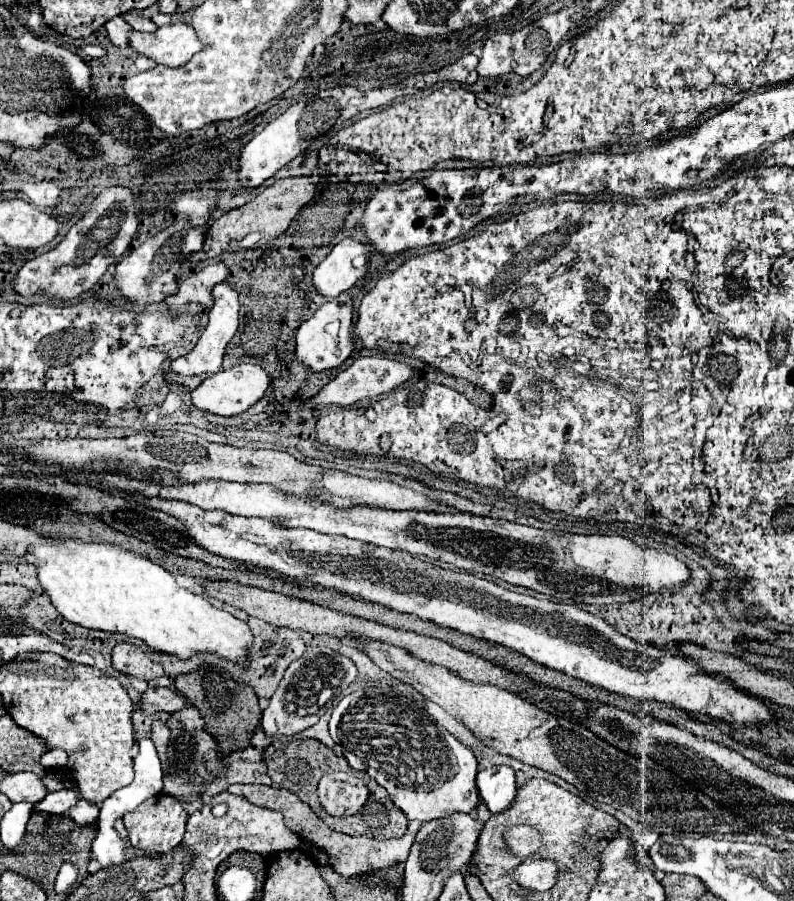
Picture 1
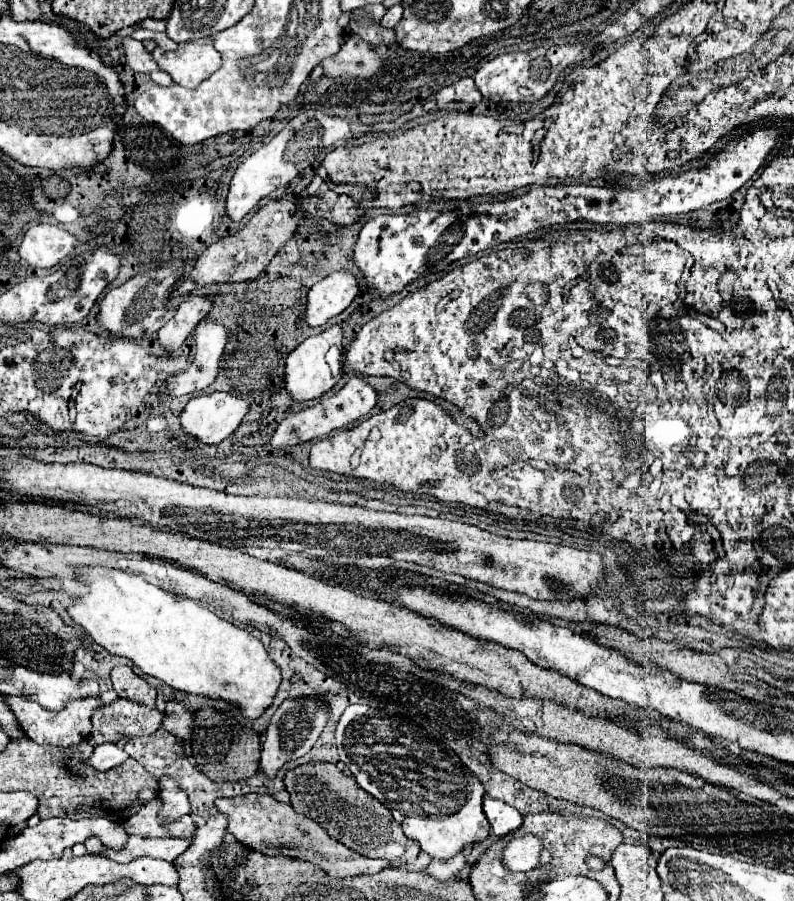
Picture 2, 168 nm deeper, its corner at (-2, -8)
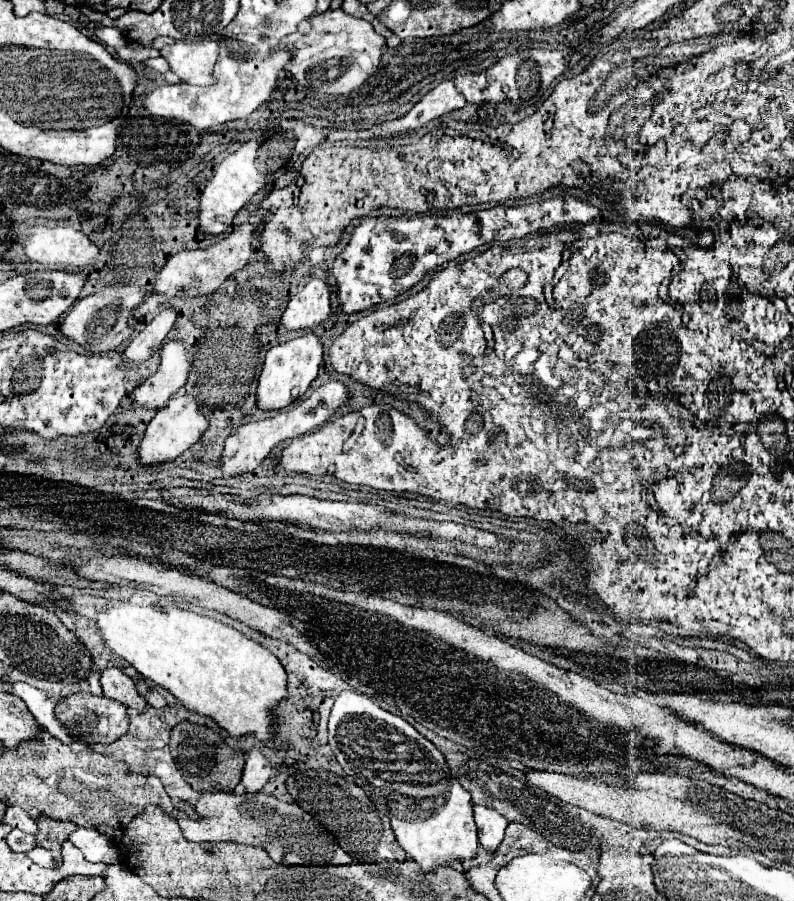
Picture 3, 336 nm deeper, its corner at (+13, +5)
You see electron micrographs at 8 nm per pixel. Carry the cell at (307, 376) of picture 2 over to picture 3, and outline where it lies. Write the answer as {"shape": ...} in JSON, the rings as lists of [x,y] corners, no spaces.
{"shape":[[[314,334],[294,338],[286,344],[278,344],[268,350],[256,392],[256,406],[260,410],[280,410],[298,400],[310,386],[310,382],[318,376],[318,368],[322,362],[322,344]]]}

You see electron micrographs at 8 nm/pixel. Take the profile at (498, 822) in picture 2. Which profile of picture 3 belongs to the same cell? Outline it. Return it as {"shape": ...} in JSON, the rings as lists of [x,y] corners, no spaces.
{"shape":[[[474,808],[474,816],[476,816],[476,828],[478,828],[478,840],[482,844],[482,848],[490,854],[494,854],[504,838],[504,830],[508,826],[508,822],[504,820],[504,816],[500,816],[498,812],[492,812],[492,808]]]}

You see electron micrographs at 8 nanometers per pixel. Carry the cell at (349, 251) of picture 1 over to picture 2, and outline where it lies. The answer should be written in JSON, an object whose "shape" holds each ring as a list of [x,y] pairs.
{"shape":[[[349,269],[329,273],[309,291],[307,313],[305,313],[307,323],[311,327],[325,325],[331,317],[345,311],[357,293],[359,293],[359,279]]]}

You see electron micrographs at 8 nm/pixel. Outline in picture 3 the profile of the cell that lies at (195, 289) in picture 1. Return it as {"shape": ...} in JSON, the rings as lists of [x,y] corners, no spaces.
{"shape":[[[164,308],[162,312],[158,312],[156,318],[148,322],[146,328],[126,346],[122,360],[124,362],[144,362],[154,352],[158,352],[166,340],[166,334],[172,330],[176,316],[178,312],[172,308]]]}

